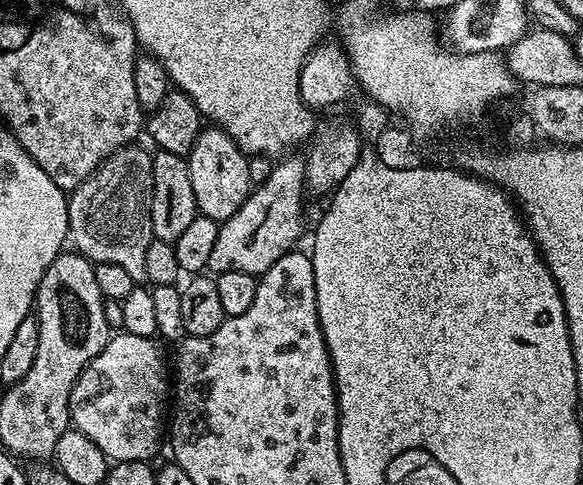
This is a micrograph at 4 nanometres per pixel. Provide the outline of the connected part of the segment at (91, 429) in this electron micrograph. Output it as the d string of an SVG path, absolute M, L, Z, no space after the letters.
M125 331L115 332L110 340L106 342L104 351L100 351L100 355L96 355L96 359L92 359L92 363L88 363L88 367L84 367L80 379L74 385L74 390L70 396L70 420L73 428L80 430L84 435L88 435L88 439L92 439L92 443L96 443L96 447L105 449L107 458L109 458L111 462L150 461L151 458L153 458L153 453L158 449L158 444L160 444L161 441L163 444L164 417L162 421L162 412L164 412L165 409L167 412L168 409L168 361L162 358L161 347L163 348L154 337L141 337L140 335L132 335Z

